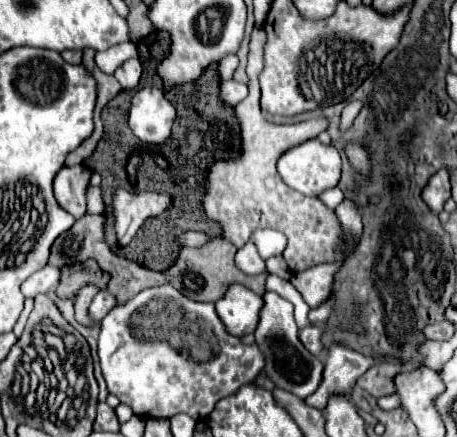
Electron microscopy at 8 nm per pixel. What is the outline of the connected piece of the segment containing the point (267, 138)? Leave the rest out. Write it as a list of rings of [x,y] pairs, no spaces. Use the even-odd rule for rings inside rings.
[[[255,28],[249,44],[249,94],[235,106],[235,116],[241,124],[241,152],[237,158],[215,160],[207,170],[207,186],[201,196],[201,206],[209,220],[221,226],[221,238],[229,240],[235,248],[245,246],[251,232],[257,228],[273,228],[287,236],[287,248],[283,258],[291,272],[301,272],[311,266],[323,262],[339,262],[345,258],[345,250],[341,248],[345,230],[337,218],[337,214],[327,208],[321,200],[311,196],[303,196],[293,188],[287,188],[283,178],[279,176],[275,162],[277,158],[295,144],[303,140],[315,138],[319,132],[327,128],[327,120],[307,120],[299,124],[271,124],[263,118],[259,108],[259,72],[263,70],[263,46],[265,46],[265,30]]]

